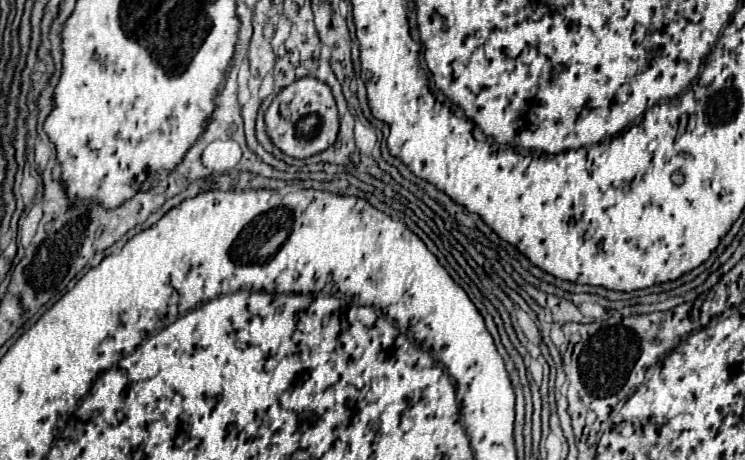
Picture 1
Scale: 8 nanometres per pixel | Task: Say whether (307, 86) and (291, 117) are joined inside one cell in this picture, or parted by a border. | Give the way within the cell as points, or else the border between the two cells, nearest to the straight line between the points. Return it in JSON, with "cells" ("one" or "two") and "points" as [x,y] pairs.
{"cells":"one","points":[[293,112]]}

